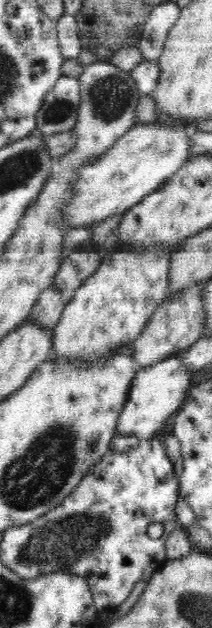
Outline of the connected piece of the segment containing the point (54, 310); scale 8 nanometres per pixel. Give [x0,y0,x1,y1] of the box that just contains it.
[29,288,67,331]

